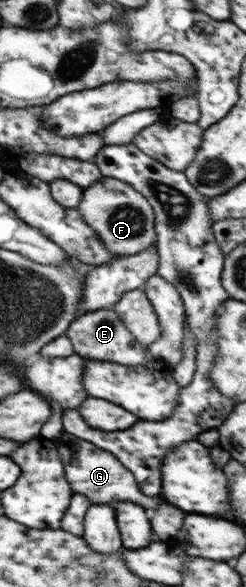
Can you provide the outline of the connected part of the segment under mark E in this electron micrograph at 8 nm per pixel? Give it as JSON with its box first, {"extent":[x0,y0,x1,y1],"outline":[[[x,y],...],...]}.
{"extent":[65,308,150,366],"outline":[[[110,308],[78,316],[69,324],[65,335],[71,340],[75,353],[84,359],[124,366],[138,366],[150,360],[147,347],[142,346],[134,338],[134,335],[118,318],[118,314]]]}

